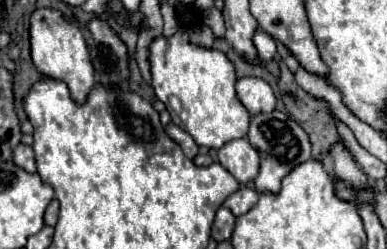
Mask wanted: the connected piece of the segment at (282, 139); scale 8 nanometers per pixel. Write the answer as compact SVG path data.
M271 111L271 113L259 113L251 117L249 123L249 133L247 133L249 143L261 153L261 171L255 179L255 189L259 193L271 191L277 193L281 189L281 179L299 163L311 159L311 143L309 143L309 133L295 121L293 115L281 113L281 111Z

